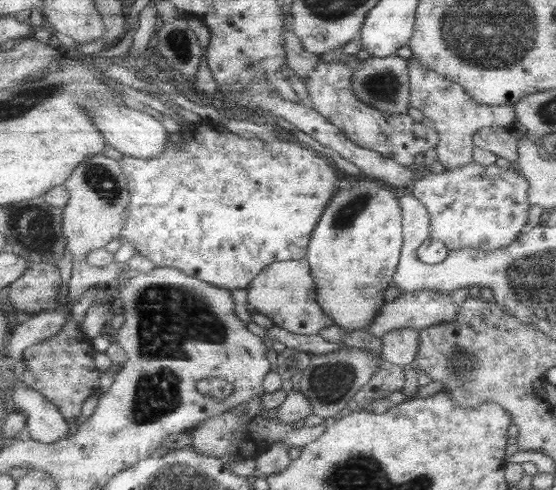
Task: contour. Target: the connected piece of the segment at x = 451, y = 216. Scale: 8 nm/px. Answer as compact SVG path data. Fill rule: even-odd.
M474 160L459 169L447 168L443 173L423 169L412 193L431 214L432 238L445 241L450 252L473 247L487 253L509 247L527 223L529 184L515 166L504 170L495 163L481 165Z

